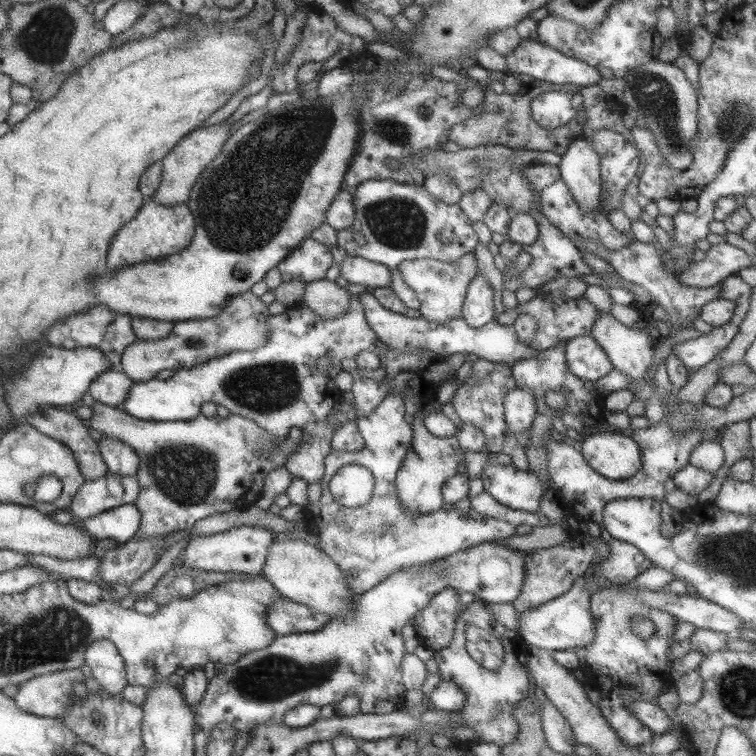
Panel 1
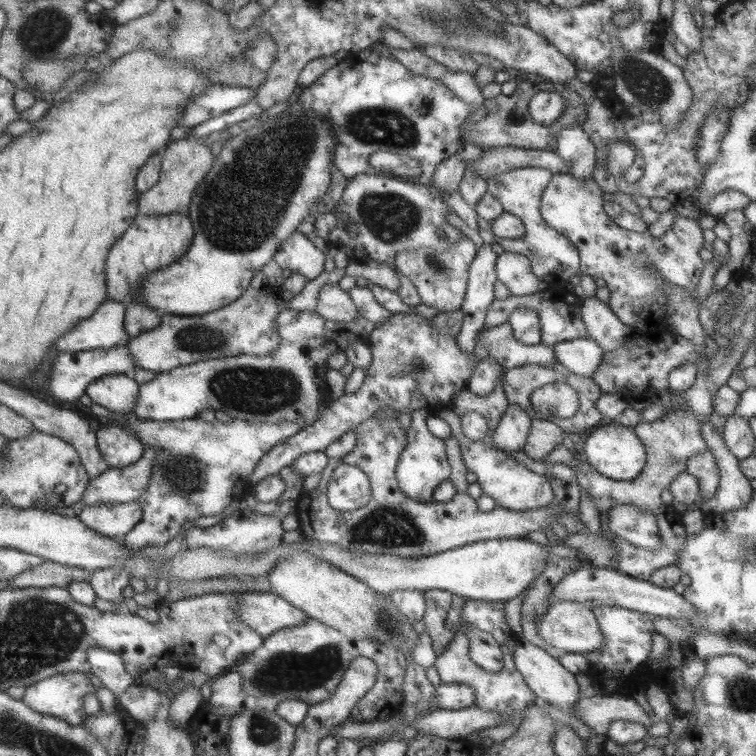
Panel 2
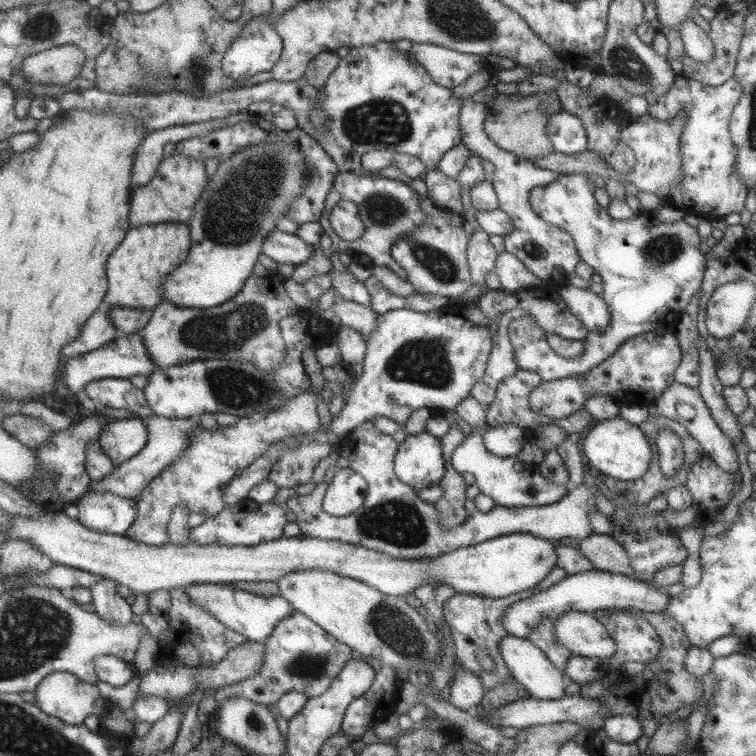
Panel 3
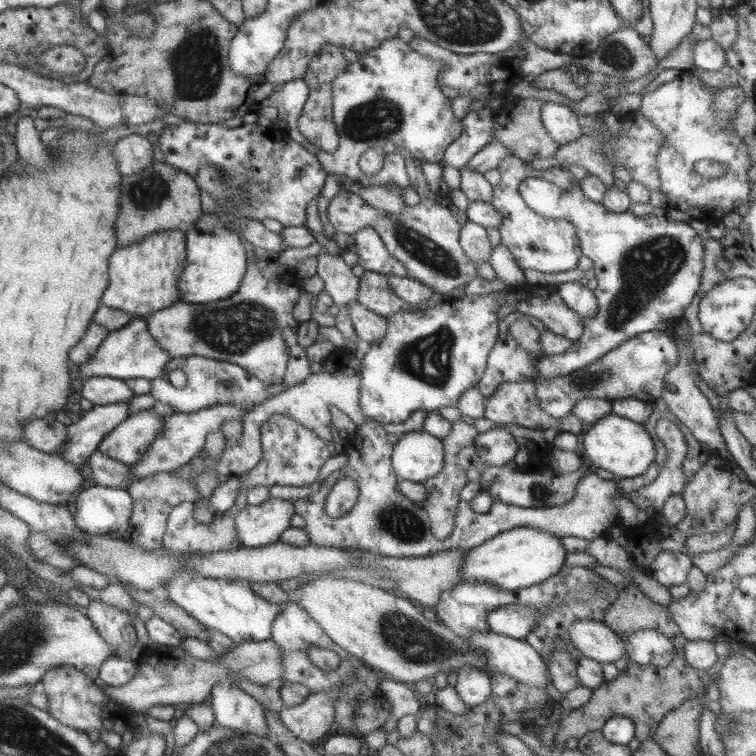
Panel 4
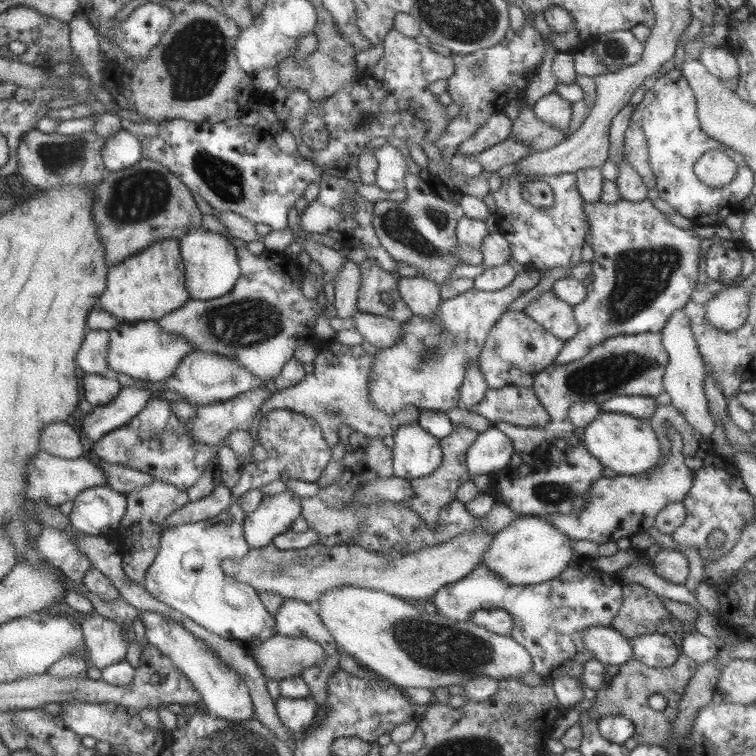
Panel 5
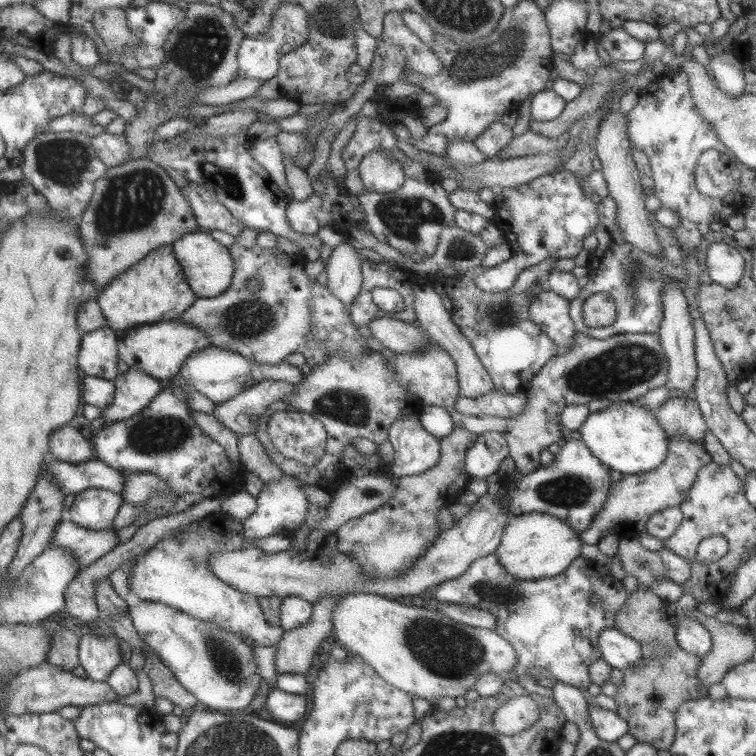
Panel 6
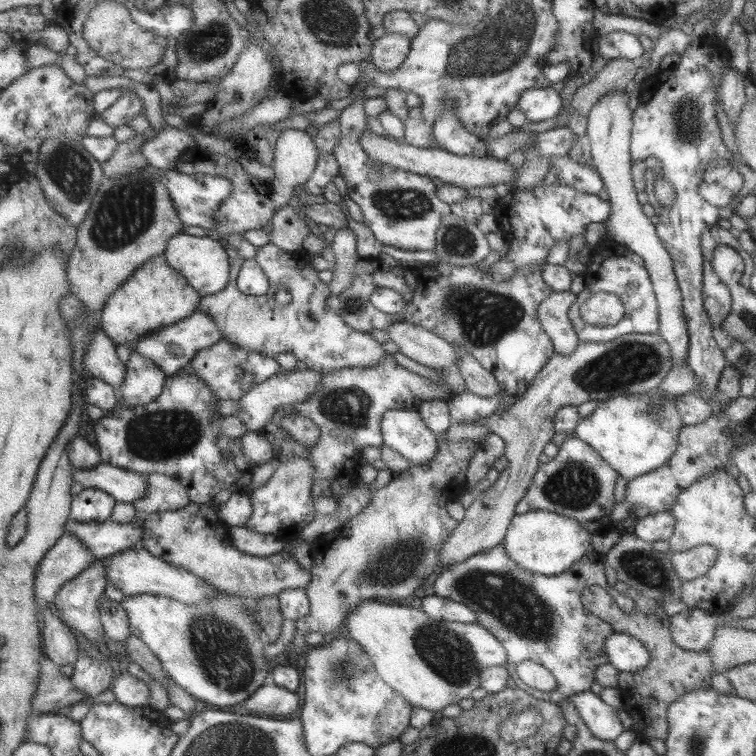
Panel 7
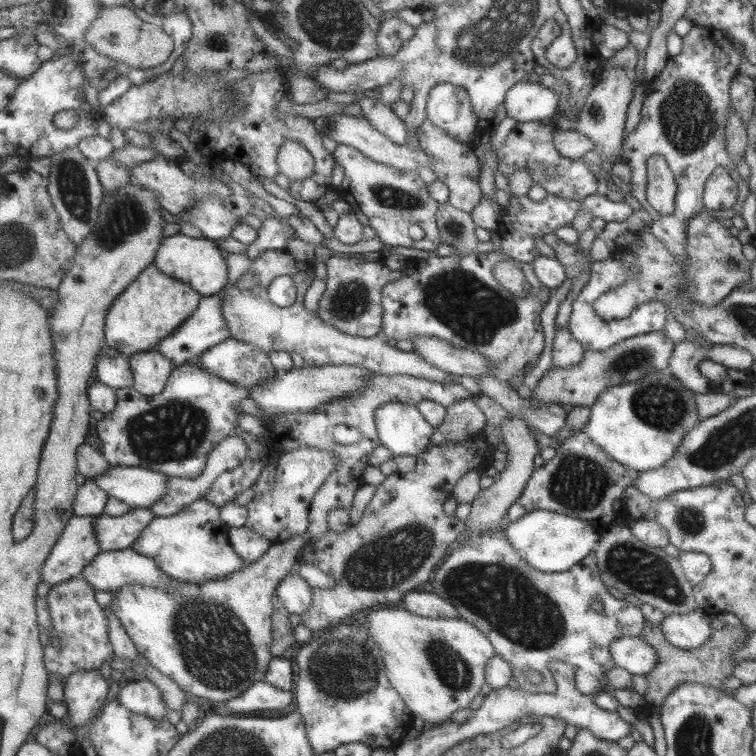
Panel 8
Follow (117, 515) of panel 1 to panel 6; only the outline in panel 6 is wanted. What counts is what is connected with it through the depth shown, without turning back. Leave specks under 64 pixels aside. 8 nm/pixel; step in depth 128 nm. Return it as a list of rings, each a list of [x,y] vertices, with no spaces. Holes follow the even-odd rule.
[[[82,490],[68,509],[70,521],[93,530],[114,529],[112,520],[122,502],[121,496],[108,490]]]

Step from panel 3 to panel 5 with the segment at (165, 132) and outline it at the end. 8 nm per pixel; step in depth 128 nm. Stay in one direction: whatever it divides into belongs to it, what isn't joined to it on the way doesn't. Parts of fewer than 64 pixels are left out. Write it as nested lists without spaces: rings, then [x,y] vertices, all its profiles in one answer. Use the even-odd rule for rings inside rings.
[[[122,128],[103,139],[100,152],[104,168],[108,172],[129,168],[141,159],[138,136]]]

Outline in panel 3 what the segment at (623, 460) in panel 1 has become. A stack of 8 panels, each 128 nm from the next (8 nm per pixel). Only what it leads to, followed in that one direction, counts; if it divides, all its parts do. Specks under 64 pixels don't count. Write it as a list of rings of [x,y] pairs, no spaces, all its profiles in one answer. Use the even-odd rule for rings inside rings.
[[[619,416],[595,422],[588,429],[581,446],[590,470],[622,481],[631,481],[641,477],[648,469],[652,457],[651,446],[643,431]]]

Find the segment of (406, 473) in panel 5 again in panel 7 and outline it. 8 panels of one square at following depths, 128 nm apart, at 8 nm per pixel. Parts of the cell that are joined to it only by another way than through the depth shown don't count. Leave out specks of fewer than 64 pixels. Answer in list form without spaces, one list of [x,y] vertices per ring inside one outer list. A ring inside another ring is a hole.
[[[415,408],[386,410],[380,420],[380,431],[383,437],[382,445],[393,449],[412,465],[425,464],[433,458],[437,450],[438,439],[425,426]]]

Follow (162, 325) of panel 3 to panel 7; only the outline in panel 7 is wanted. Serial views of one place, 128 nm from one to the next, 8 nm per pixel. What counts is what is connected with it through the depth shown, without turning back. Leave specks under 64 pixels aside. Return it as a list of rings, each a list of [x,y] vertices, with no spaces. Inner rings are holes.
[[[223,242],[223,246],[228,256],[229,280],[223,290],[202,297],[197,304],[200,311],[215,321],[221,339],[268,357],[290,352],[303,361],[307,368],[324,372],[337,368],[369,368],[377,366],[388,355],[393,357],[369,333],[349,328],[340,316],[327,310],[325,300],[330,294],[329,286],[319,281],[317,271],[310,265],[305,253],[290,253],[269,243],[256,248],[253,258],[268,278],[268,292],[262,296],[249,296],[236,288],[236,276],[243,257],[227,242]],[[277,288],[289,290],[291,303],[275,303],[273,296]]]

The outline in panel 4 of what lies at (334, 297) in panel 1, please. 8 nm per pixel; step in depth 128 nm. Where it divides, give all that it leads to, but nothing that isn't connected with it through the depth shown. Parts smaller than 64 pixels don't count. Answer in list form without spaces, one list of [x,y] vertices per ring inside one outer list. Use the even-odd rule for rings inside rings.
[[[349,304],[349,318],[359,340],[365,340],[371,344],[374,341],[379,341],[386,333],[387,319],[359,304]]]

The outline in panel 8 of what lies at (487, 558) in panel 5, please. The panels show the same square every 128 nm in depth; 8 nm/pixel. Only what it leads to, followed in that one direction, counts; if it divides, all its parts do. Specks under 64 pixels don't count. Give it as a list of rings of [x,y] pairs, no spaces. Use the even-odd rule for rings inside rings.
[[[541,509],[532,510],[515,522],[505,523],[503,531],[521,558],[541,572],[568,571],[595,548],[600,537],[595,523]]]

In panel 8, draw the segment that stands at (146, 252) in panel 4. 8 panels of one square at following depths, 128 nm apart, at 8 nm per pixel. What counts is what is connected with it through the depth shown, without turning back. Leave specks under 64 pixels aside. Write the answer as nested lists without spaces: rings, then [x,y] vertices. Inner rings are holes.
[[[149,264],[111,304],[104,320],[104,342],[126,358],[153,349],[195,311],[199,300],[200,295],[185,282],[161,274]]]

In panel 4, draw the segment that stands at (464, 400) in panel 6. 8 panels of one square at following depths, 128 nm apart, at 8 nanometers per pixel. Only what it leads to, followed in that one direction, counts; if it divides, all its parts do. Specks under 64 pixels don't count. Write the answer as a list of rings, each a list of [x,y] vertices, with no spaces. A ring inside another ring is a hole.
[[[529,378],[525,382],[503,382],[498,384],[497,388],[486,398],[483,417],[495,424],[504,425],[511,423],[537,431],[559,429],[561,432],[579,434],[583,433],[587,427],[583,422],[577,420],[572,413],[562,419],[554,419],[544,410],[541,410],[541,407],[537,407],[537,404],[536,386],[533,378]]]

